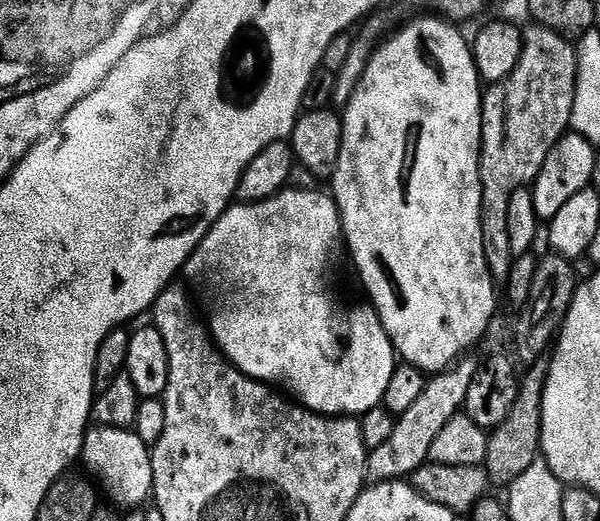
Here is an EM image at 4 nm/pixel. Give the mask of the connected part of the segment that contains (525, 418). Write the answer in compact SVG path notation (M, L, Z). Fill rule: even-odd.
M540 359L528 364L529 371L520 376L515 405L511 413L498 425L492 428L487 445L487 457L484 461L485 472L489 475L490 484L497 483L502 489L508 488L517 477L522 476L531 463L541 455L541 426L543 425L543 389L547 385L549 364Z

